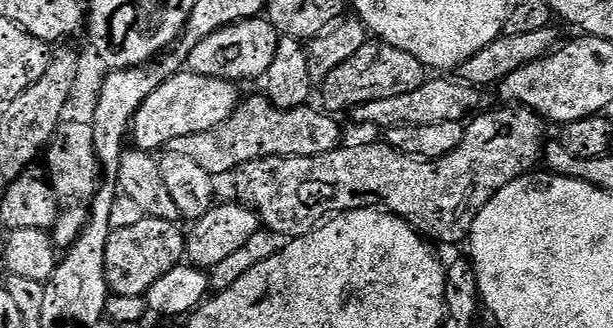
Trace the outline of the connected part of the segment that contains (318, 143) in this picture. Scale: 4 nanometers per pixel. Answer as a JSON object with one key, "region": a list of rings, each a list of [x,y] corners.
{"region":[[[258,93],[250,99],[242,98],[237,108],[225,121],[201,133],[187,137],[175,137],[167,144],[169,151],[191,157],[202,169],[214,177],[236,172],[247,161],[267,157],[319,157],[342,146],[341,127],[332,114],[304,105],[295,108],[276,107],[264,94]]]}

